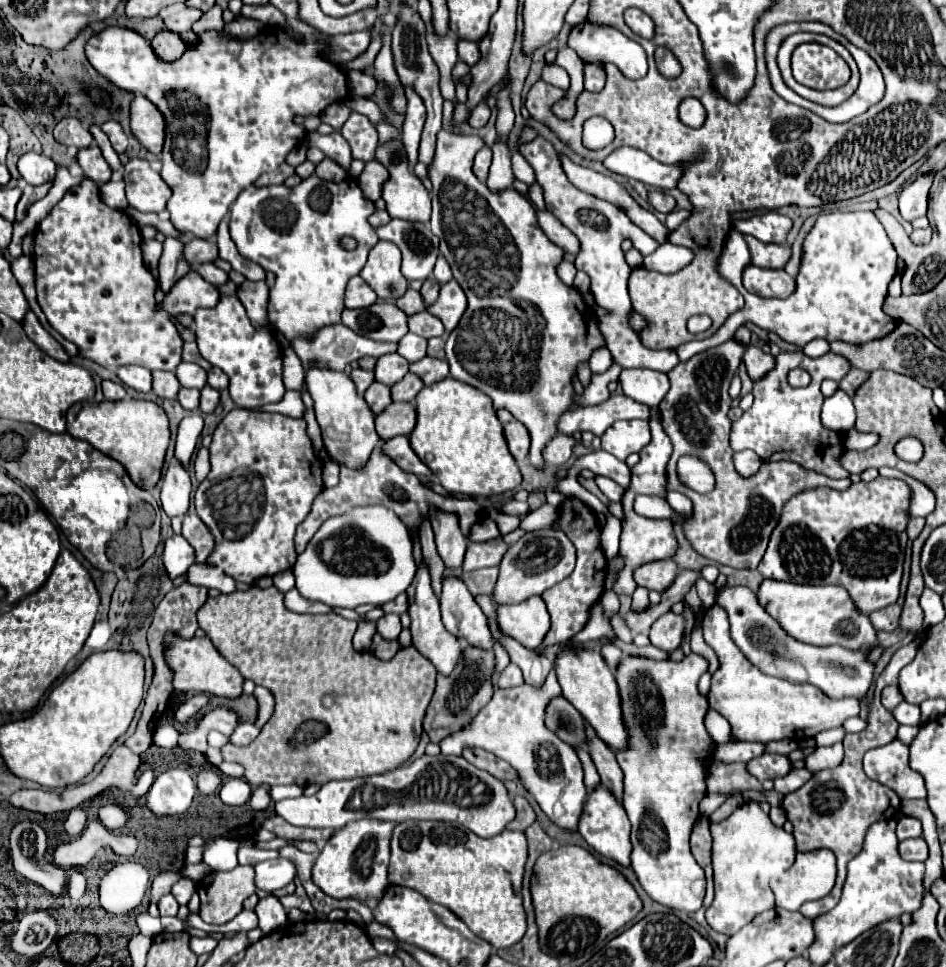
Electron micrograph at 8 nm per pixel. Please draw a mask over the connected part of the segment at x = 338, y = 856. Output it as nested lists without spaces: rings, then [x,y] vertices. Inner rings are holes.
[[[357,820],[349,822],[341,830],[337,830],[321,850],[315,866],[313,866],[313,882],[329,896],[341,898],[357,898],[367,906],[375,906],[377,898],[385,892],[387,882],[387,866],[389,866],[389,842],[397,822],[383,820]]]

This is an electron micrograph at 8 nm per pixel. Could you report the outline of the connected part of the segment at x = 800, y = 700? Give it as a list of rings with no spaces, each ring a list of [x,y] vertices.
[[[713,606],[705,616],[703,638],[715,650],[719,658],[719,670],[711,678],[711,688],[707,694],[709,706],[719,712],[733,728],[737,740],[747,742],[773,742],[773,740],[803,740],[813,738],[821,730],[837,728],[847,718],[859,714],[859,702],[853,698],[833,700],[821,694],[813,684],[793,684],[775,676],[763,674],[753,666],[729,636],[729,618],[721,606]]]

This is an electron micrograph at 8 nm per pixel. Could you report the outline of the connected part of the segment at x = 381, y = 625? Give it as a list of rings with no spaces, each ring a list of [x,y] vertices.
[[[387,614],[381,620],[377,620],[377,632],[387,638],[387,640],[395,640],[401,632],[401,622],[397,614]]]

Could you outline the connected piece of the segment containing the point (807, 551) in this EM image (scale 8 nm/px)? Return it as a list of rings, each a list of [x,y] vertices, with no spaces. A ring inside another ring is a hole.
[[[875,478],[873,482],[853,484],[845,492],[837,490],[809,490],[785,504],[785,514],[777,530],[771,534],[769,548],[759,564],[765,578],[797,582],[797,584],[837,584],[849,590],[855,606],[863,614],[871,614],[899,598],[899,584],[903,576],[907,522],[909,522],[911,488],[903,480]]]

